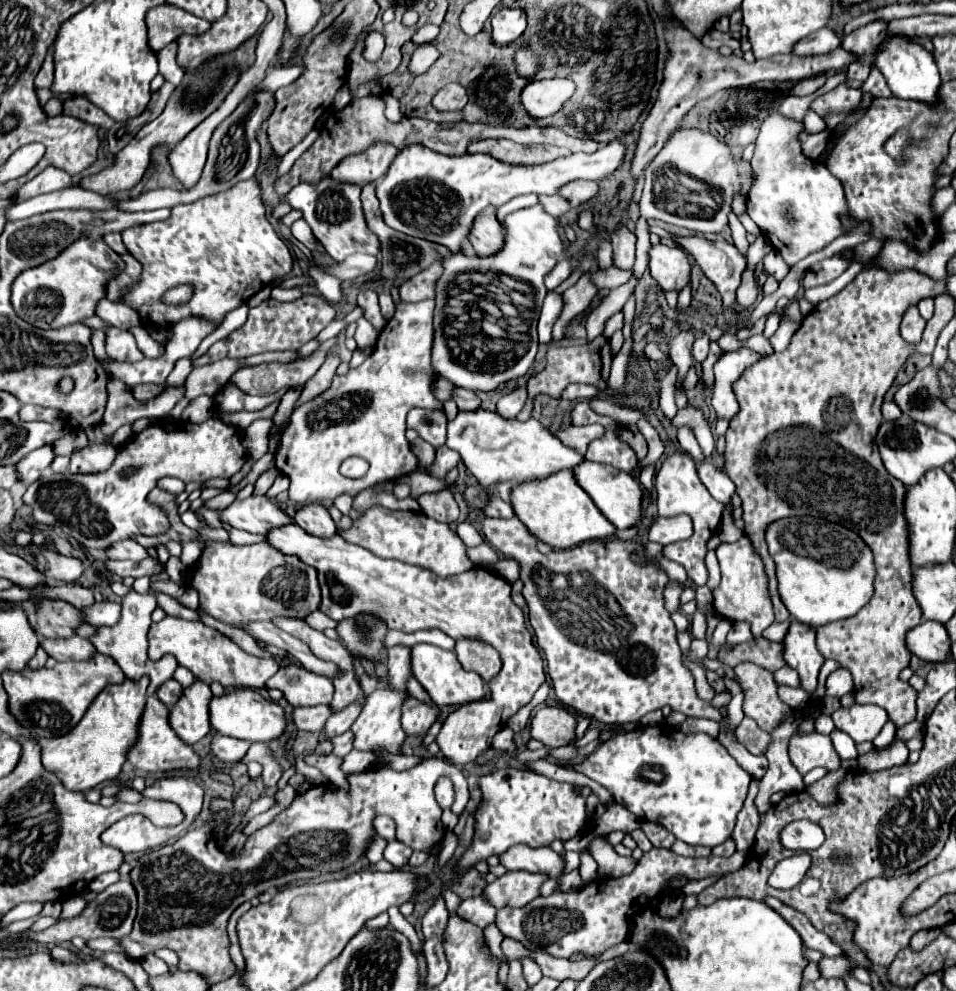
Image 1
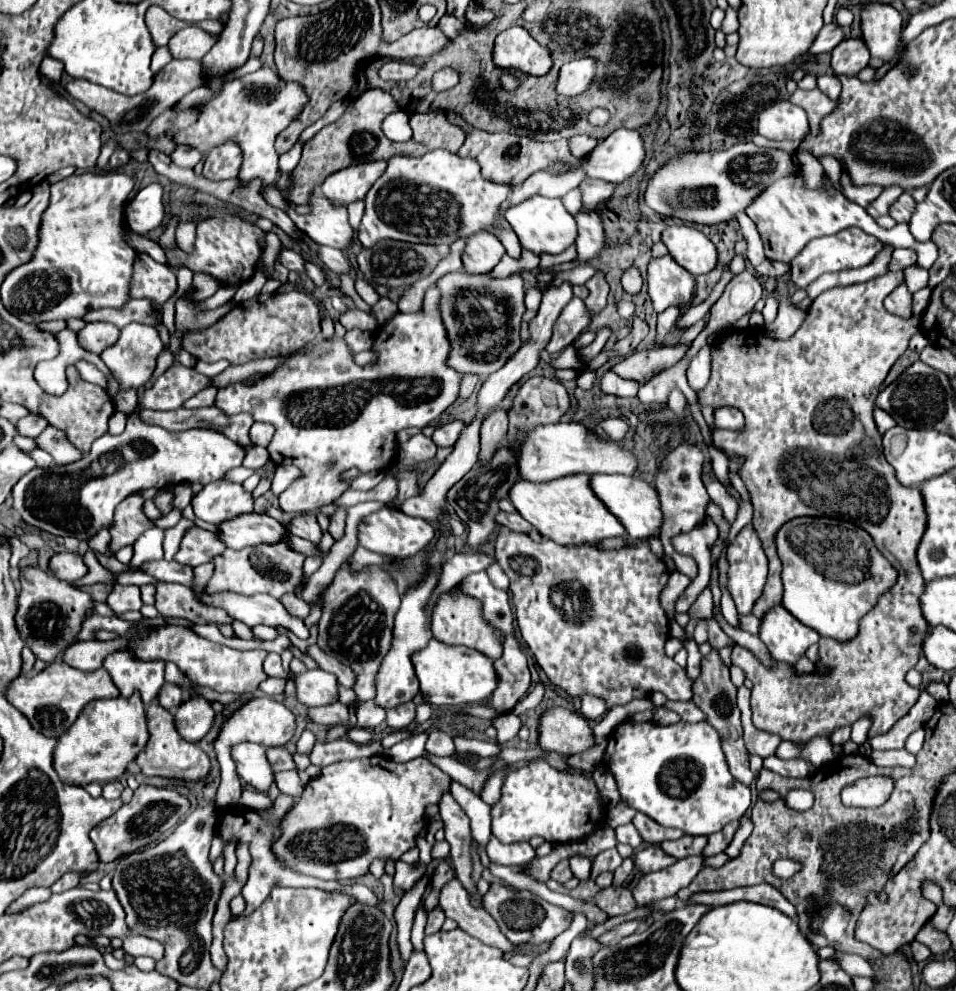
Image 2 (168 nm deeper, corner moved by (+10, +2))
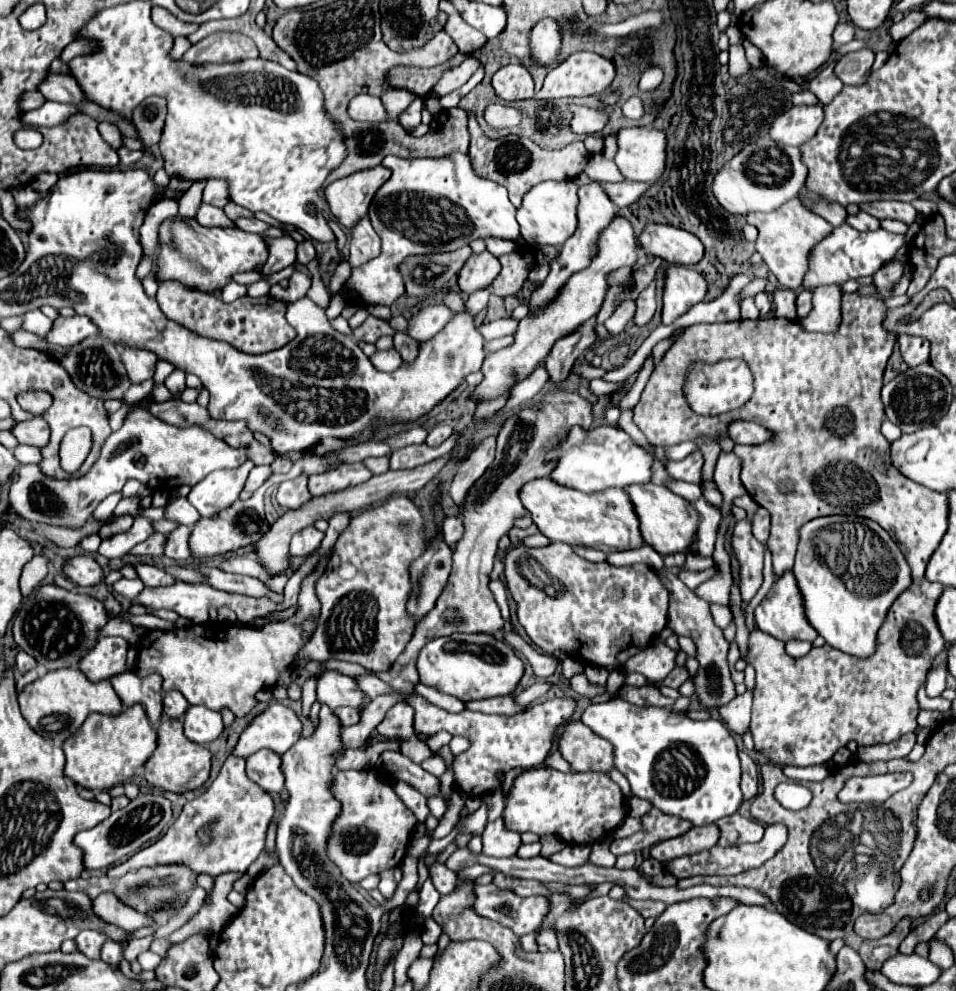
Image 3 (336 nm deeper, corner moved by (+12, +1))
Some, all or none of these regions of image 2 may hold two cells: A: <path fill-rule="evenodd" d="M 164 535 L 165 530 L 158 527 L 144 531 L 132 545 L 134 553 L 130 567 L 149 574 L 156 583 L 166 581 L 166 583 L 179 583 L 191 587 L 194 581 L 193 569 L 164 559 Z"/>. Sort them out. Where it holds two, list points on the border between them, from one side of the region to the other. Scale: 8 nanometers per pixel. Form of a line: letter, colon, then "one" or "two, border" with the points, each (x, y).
A: two, border (163, 559), (147, 560), (135, 568)

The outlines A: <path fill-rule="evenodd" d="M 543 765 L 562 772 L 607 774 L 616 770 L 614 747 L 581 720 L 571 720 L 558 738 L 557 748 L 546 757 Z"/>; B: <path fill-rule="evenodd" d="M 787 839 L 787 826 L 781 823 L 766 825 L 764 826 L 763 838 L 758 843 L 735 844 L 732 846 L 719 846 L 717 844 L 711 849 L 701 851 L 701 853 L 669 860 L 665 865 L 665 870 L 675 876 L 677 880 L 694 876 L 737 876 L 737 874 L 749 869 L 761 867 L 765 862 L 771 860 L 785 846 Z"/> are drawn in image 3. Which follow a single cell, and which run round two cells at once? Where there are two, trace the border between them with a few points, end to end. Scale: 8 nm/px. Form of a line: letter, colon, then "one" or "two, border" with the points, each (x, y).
A: two, border (557, 747), (557, 750), (568, 762), (572, 771)
B: one

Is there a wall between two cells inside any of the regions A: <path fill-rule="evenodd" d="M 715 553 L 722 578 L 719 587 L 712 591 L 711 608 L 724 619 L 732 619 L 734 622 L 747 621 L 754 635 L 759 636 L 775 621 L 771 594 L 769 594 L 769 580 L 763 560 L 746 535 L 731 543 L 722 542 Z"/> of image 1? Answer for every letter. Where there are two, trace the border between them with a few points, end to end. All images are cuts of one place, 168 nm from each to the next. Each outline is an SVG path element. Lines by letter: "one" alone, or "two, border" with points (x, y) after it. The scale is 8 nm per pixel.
A: one

